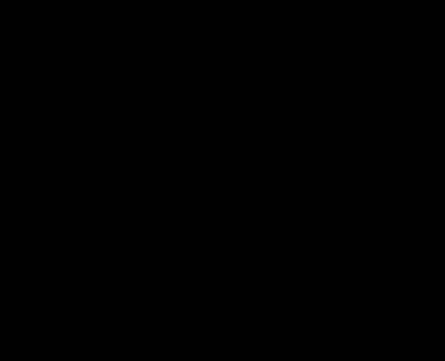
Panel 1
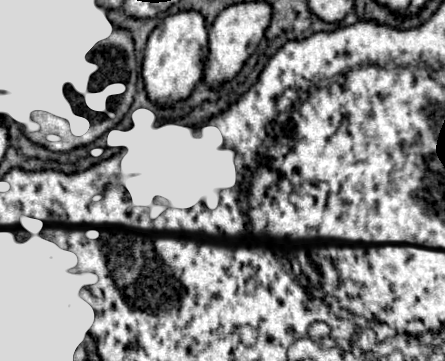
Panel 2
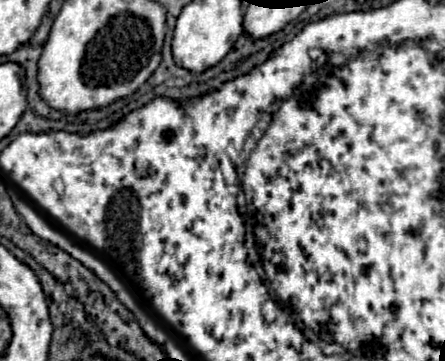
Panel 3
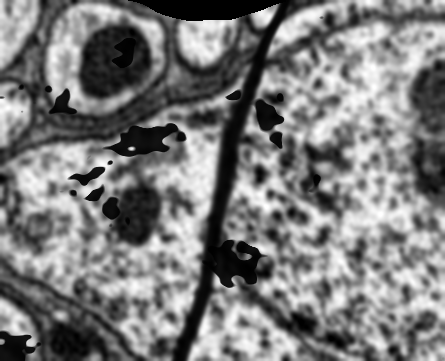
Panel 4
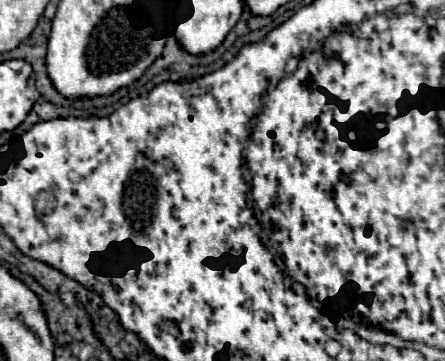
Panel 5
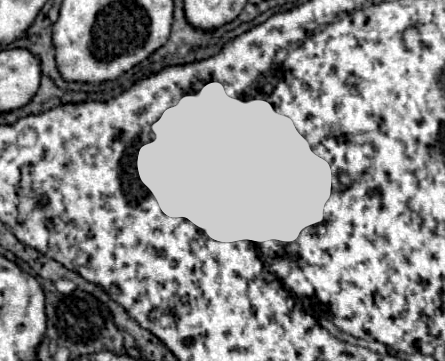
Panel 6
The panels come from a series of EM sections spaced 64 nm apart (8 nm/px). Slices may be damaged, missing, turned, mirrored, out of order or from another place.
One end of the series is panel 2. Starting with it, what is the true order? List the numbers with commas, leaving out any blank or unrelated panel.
2, 3, 5, 4, 6

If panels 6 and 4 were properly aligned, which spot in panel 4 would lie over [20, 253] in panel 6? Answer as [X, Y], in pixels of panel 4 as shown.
[12, 278]

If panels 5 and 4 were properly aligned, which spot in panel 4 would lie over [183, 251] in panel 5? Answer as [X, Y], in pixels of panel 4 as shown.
[185, 278]

